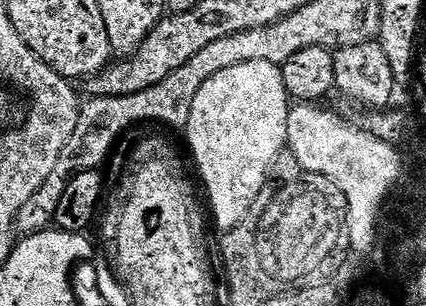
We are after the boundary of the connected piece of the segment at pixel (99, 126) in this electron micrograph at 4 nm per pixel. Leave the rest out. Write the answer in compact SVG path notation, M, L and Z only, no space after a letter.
M222 39L212 41L212 45L208 45L208 49L200 49L200 53L196 53L196 57L192 57L192 61L188 61L188 65L180 65L180 69L176 69L176 73L172 73L172 77L160 81L160 85L152 85L152 89L144 89L140 93L122 97L95 95L87 98L87 103L85 100L78 112L76 129L72 133L72 137L68 137L68 145L64 145L64 153L60 153L60 161L56 161L56 169L52 169L52 177L48 177L48 181L44 181L44 185L40 185L40 189L36 193L32 193L32 197L28 197L28 201L24 201L16 220L17 230L23 236L35 235L37 231L47 230L56 217L56 205L60 205L60 193L64 193L64 185L68 185L68 181L76 171L92 171L101 168L103 166L101 163L109 157L114 142L129 127L134 127L137 123L167 123L170 127L185 128L188 117L192 113L192 101L196 101L196 93L200 93L200 85L204 85L204 81L208 81L208 77L216 77L216 73L220 73L220 69L229 68L228 57L230 55L224 51L228 51L228 43Z

